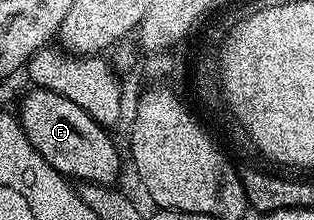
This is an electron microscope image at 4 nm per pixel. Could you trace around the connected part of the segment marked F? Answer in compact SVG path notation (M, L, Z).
M30 88L26 97L19 101L21 129L27 135L31 147L55 167L65 178L77 183L100 183L116 186L121 173L121 153L117 145L108 137L106 126L99 124L79 103L71 103L55 91Z

